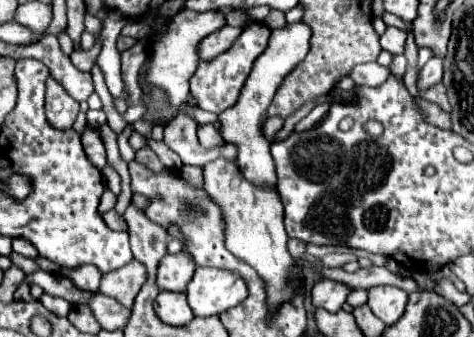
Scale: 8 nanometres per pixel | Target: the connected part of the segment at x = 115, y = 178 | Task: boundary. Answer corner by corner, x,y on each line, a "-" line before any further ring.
106,163
106,167
102,169
102,175
104,175
106,187
108,187
114,195
120,195
120,175
118,175
118,171
116,171
110,163

